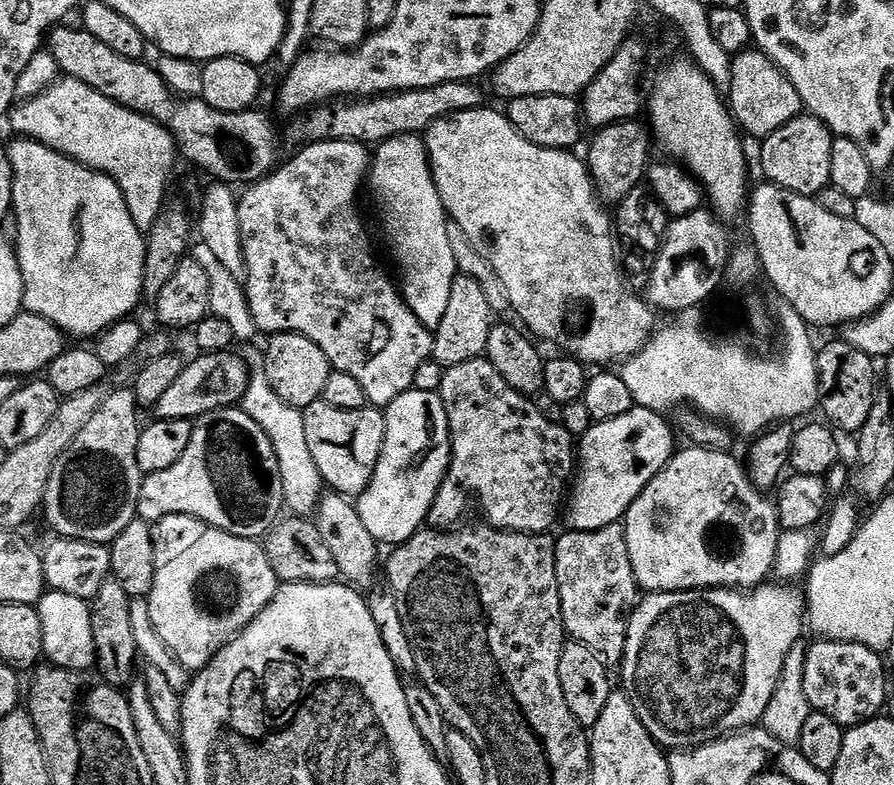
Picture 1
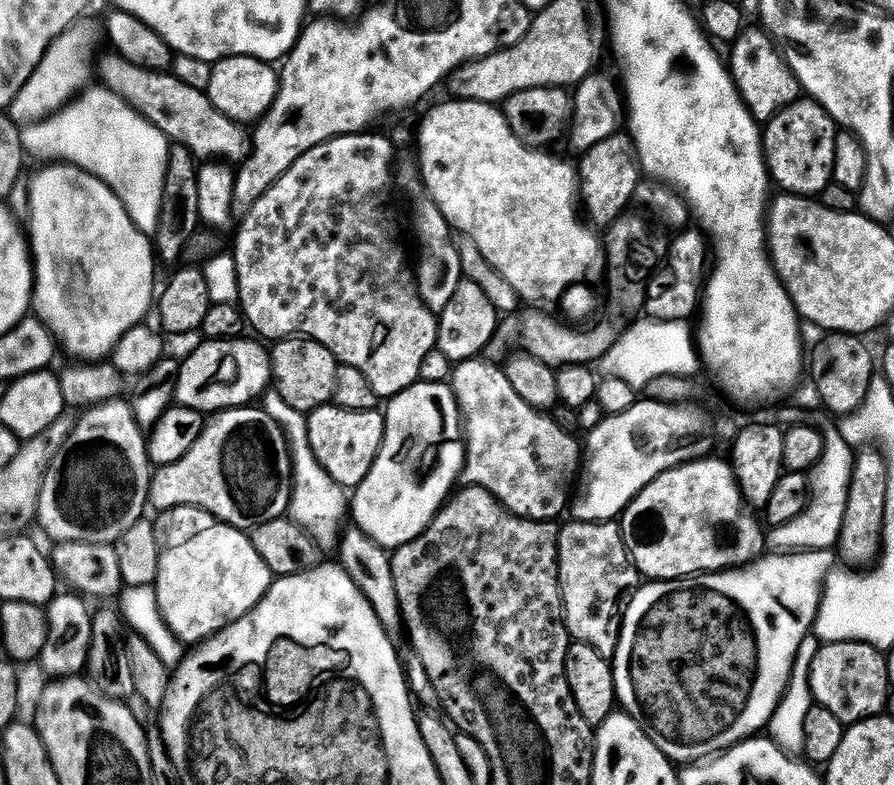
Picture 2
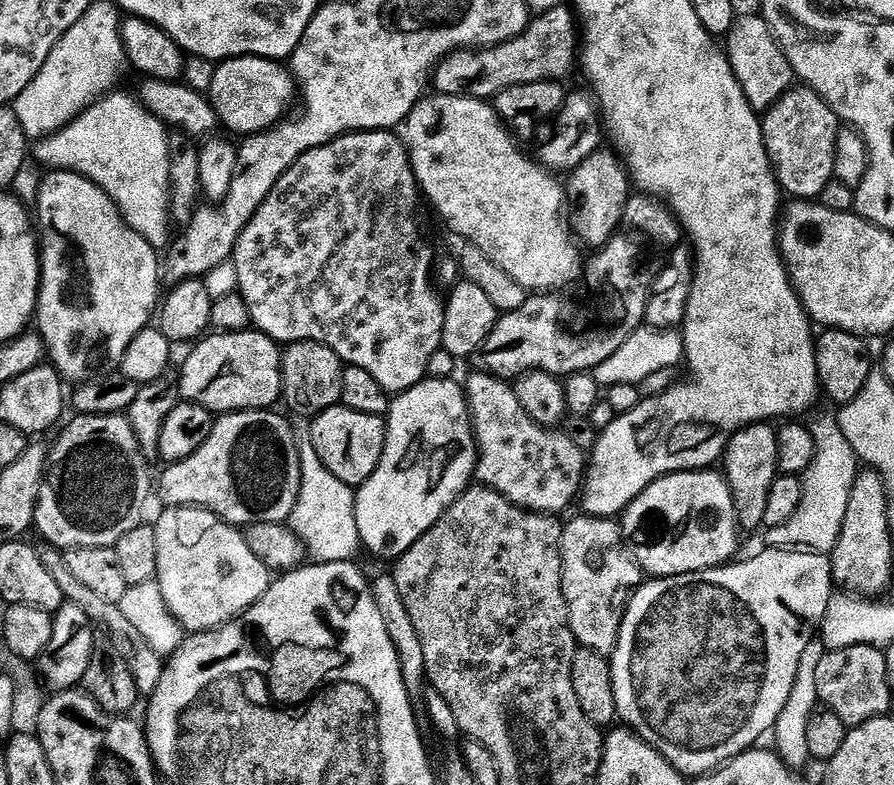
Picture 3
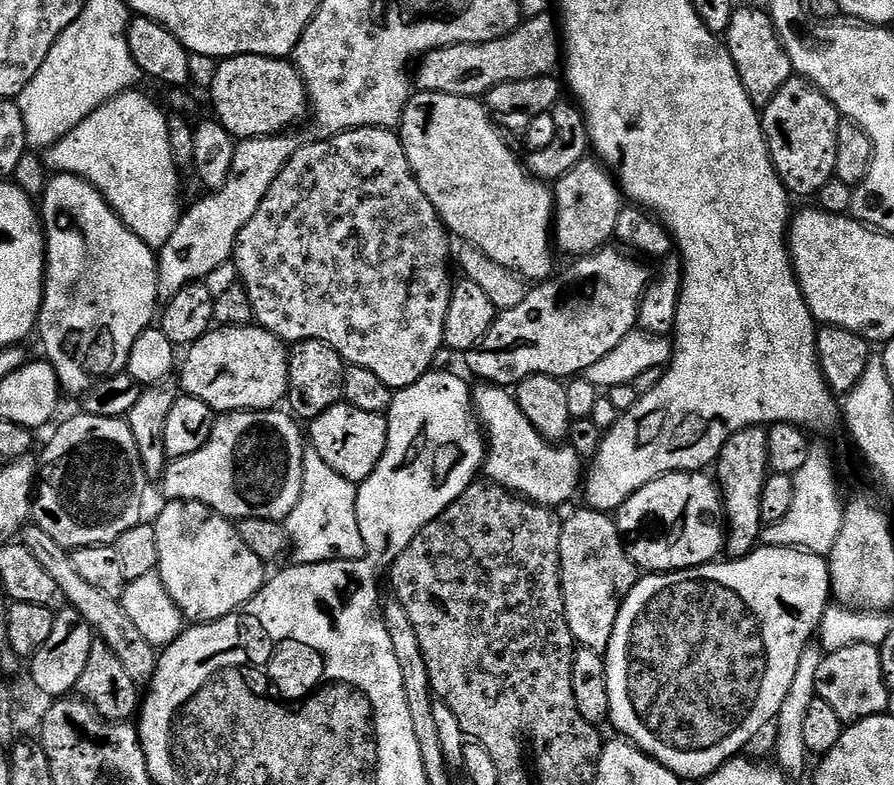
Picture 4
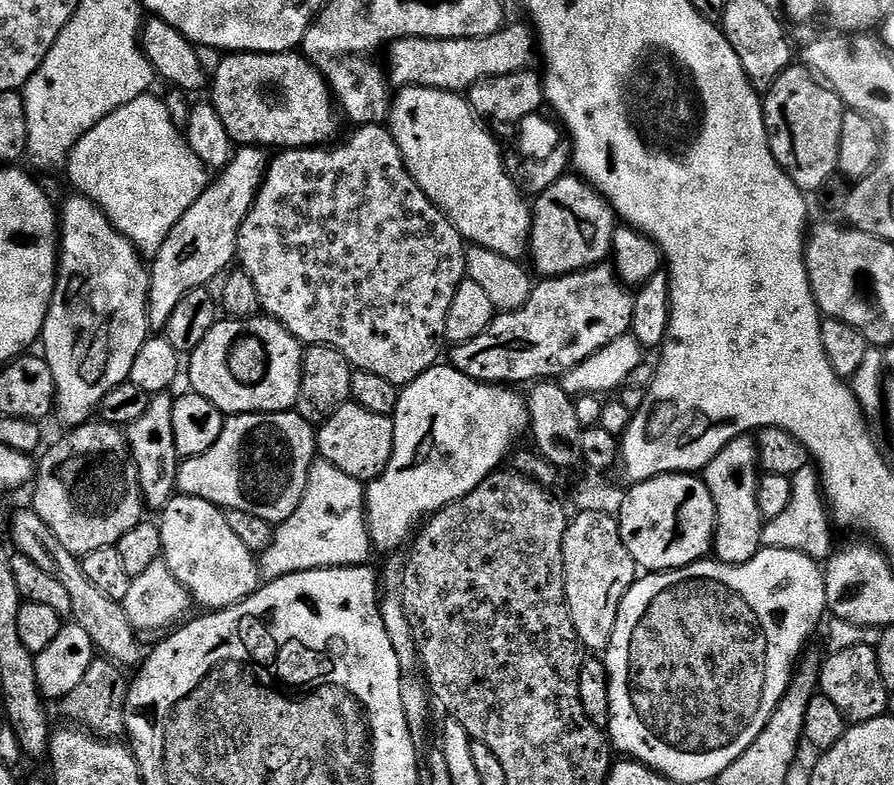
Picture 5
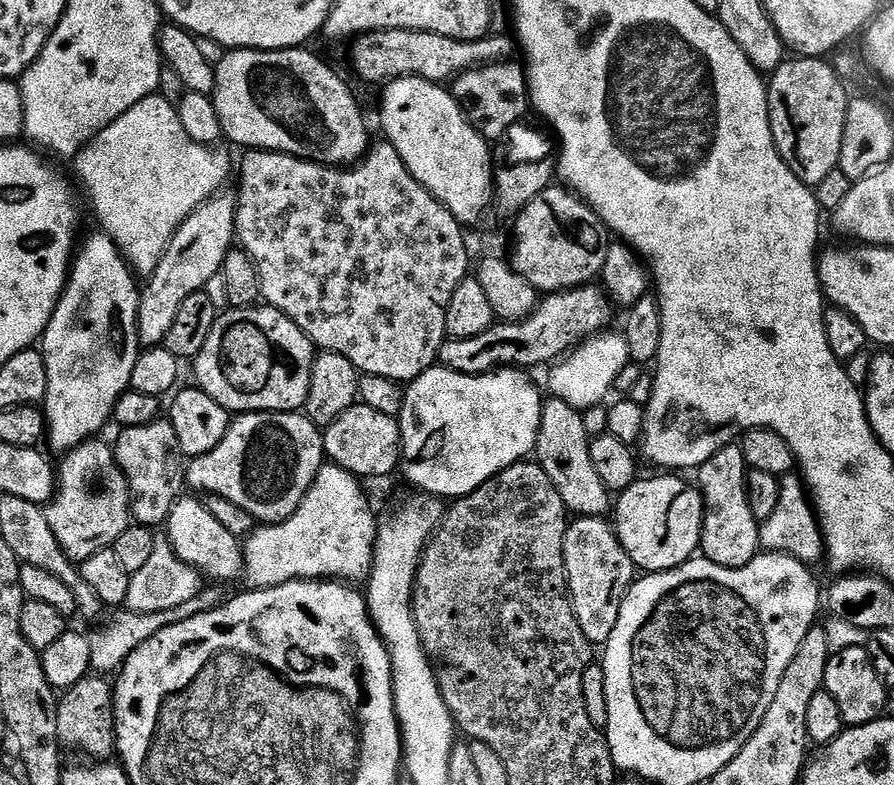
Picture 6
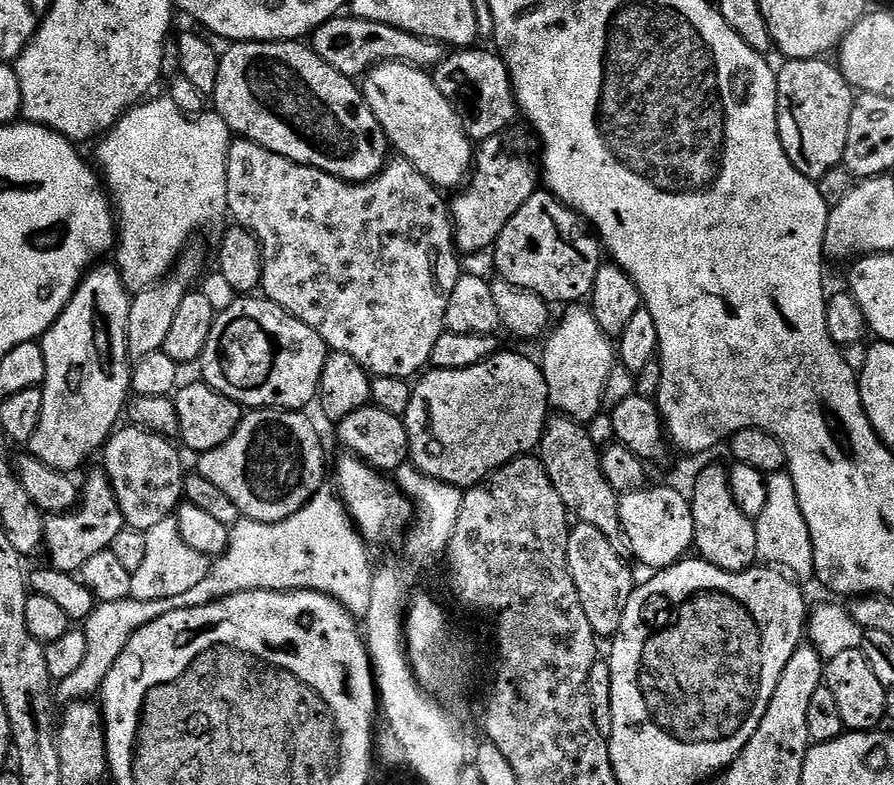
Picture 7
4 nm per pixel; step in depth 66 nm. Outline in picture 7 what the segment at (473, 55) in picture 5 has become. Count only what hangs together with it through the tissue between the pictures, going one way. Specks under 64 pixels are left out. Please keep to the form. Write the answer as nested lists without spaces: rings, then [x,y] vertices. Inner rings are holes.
[[[337,14],[310,33],[310,47],[338,74],[353,78],[363,77],[377,64],[389,64],[397,60],[399,64],[411,64],[421,70],[435,69],[446,55],[445,45],[437,44],[424,36],[415,36],[401,28],[382,22],[363,20],[351,14]]]

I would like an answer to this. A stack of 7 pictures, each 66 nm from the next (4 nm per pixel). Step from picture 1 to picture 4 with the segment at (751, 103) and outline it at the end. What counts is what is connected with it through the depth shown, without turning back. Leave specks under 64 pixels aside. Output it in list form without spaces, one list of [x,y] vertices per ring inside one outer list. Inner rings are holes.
[[[737,7],[733,11],[726,33],[726,47],[750,102],[758,110],[763,110],[774,98],[774,94],[778,94],[778,90],[782,90],[782,86],[793,79],[792,63],[786,54],[784,43],[776,32],[772,17],[763,7]]]

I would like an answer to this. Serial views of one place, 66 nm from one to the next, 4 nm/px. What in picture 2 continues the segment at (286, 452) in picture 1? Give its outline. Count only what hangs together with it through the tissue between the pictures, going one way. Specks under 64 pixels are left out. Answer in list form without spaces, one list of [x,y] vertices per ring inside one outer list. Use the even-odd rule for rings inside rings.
[[[268,390],[262,396],[262,408],[276,424],[284,431],[284,439],[288,441],[288,455],[292,459],[292,503],[290,505],[290,519],[298,526],[302,526],[316,539],[317,544],[335,545],[338,540],[336,526],[343,516],[350,512],[350,496],[344,487],[314,458],[314,450],[310,446],[308,437],[308,417],[305,413],[294,410],[294,406],[286,406],[275,390]]]

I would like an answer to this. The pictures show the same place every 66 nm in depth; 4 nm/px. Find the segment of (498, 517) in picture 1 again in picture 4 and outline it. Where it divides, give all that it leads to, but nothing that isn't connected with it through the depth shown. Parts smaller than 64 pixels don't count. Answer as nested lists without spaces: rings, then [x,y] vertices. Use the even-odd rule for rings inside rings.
[[[480,382],[472,388],[472,403],[476,409],[476,415],[481,425],[486,426],[486,455],[484,457],[484,467],[482,469],[483,475],[487,477],[491,483],[497,484],[499,488],[505,488],[507,492],[513,493],[523,499],[530,500],[534,504],[541,504],[543,508],[551,508],[553,510],[559,509],[559,504],[564,504],[576,491],[581,491],[582,488],[582,468],[580,472],[580,465],[582,465],[582,459],[579,454],[571,446],[565,446],[560,442],[553,442],[546,439],[536,427],[530,422],[530,418],[526,418],[526,414],[522,414],[522,410],[518,406],[515,395],[507,387],[497,386],[489,384],[487,382]]]

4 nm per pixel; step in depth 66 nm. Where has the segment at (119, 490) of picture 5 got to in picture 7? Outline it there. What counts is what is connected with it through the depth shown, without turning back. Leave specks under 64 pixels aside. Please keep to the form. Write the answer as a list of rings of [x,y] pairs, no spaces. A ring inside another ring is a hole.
[[[103,470],[92,472],[88,476],[88,481],[82,484],[82,507],[73,511],[71,514],[52,514],[44,521],[44,543],[43,547],[48,548],[48,556],[51,567],[57,568],[60,572],[79,573],[80,567],[90,558],[94,558],[94,554],[106,552],[111,549],[114,538],[118,538],[118,534],[125,527],[122,518],[122,510],[116,501],[116,495],[112,489],[112,483],[108,481],[108,474]]]

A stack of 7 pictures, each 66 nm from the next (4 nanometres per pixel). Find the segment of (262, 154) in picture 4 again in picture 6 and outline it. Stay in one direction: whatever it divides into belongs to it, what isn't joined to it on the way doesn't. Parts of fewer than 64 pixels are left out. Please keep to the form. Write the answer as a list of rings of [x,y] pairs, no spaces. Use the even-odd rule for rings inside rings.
[[[221,190],[198,206],[198,210],[191,212],[182,226],[178,226],[174,238],[168,243],[158,266],[140,293],[136,325],[138,338],[145,349],[161,347],[166,334],[170,334],[170,326],[174,326],[178,306],[182,306],[190,294],[205,291],[210,278],[220,274],[226,254],[232,251],[236,240],[236,206],[235,195],[231,191]]]

